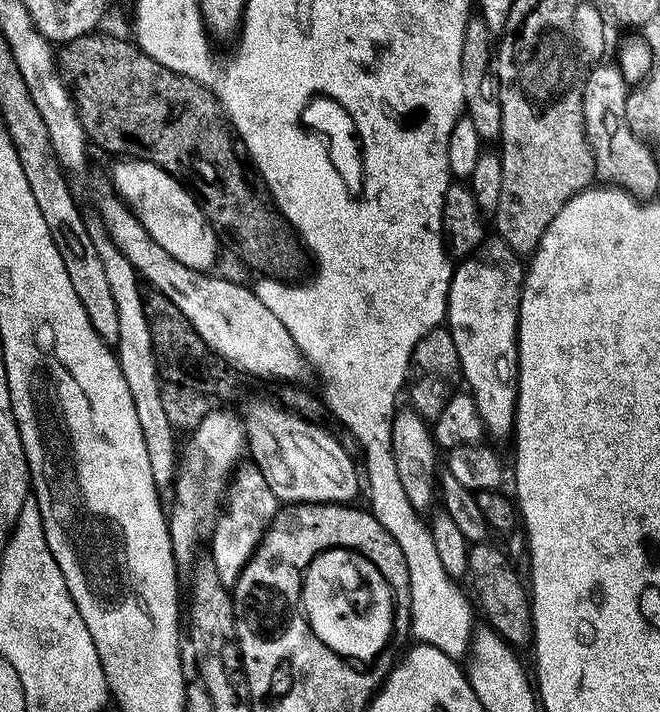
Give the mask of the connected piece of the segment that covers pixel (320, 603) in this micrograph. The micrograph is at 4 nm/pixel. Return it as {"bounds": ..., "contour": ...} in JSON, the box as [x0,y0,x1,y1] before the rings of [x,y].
{"bounds":[300,548,394,662],"contour":[[[327,548],[306,566],[300,587],[300,606],[310,630],[330,650],[349,662],[376,656],[392,636],[394,593],[378,566],[350,548]]]}

